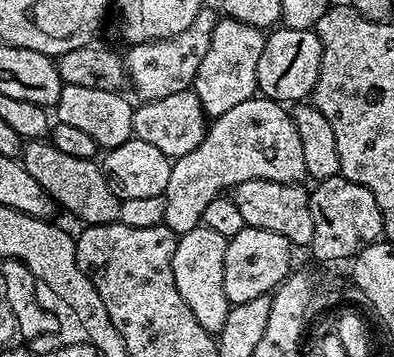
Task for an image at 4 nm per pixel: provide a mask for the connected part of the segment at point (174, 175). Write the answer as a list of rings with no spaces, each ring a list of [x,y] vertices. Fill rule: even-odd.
[[[256,94],[250,100],[233,106],[233,110],[225,110],[225,114],[214,117],[210,121],[202,142],[189,154],[178,157],[169,170],[169,186],[165,186],[165,218],[163,223],[176,234],[193,230],[197,226],[197,214],[202,214],[205,206],[213,202],[217,195],[233,190],[236,185],[249,180],[272,180],[282,184],[297,184],[307,176],[305,157],[301,150],[301,137],[297,134],[294,115],[287,112],[282,103],[268,100],[262,94]]]

